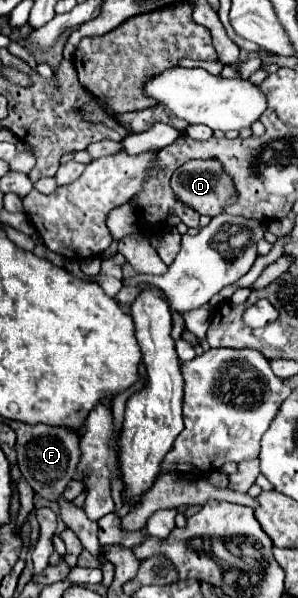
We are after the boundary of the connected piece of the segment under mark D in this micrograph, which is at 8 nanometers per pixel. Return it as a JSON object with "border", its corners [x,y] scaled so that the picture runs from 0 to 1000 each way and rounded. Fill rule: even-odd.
{"border":[[[634,268],[614,278],[601,278],[574,294],[574,314],[587,321],[587,331],[614,338],[621,344],[648,348],[668,358],[728,361],[748,355],[762,341],[775,341],[795,324],[782,321],[782,308],[768,304],[768,294],[748,288],[742,274],[728,268]]]}

